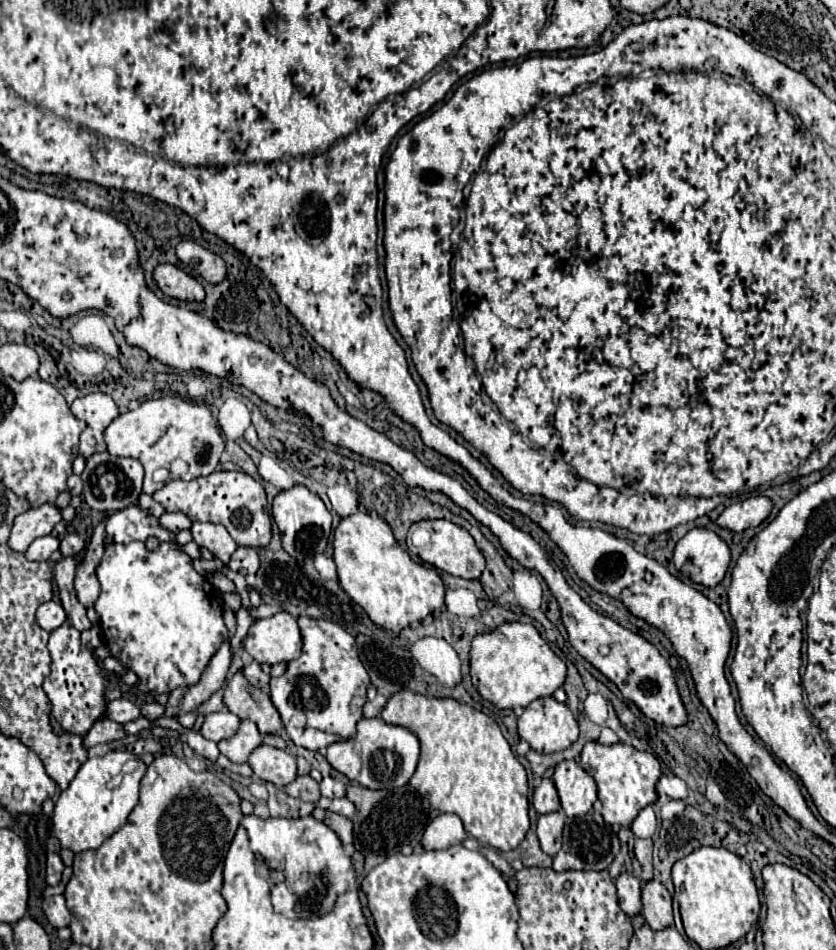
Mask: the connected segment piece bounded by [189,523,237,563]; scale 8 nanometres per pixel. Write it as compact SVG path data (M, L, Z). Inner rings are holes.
M193 523L189 531L193 533L193 541L199 547L209 549L217 559L221 559L225 563L229 561L229 557L237 549L237 543L233 541L233 537L229 535L229 531L223 525L215 525L215 523Z

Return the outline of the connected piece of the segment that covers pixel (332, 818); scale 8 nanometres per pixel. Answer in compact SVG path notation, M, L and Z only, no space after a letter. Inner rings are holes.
M315 807L313 817L317 821L323 821L327 827L331 827L345 847L353 843L353 823L351 823L351 819L337 815L337 813L331 813L331 811L325 811L325 809L319 809L319 807Z

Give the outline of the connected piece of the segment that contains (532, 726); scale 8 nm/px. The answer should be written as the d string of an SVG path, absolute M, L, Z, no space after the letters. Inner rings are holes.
M545 697L525 707L519 717L519 737L537 753L557 753L577 741L579 727L565 703Z

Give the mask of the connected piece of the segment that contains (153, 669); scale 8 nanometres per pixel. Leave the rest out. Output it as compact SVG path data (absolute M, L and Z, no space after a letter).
M133 541L129 545L111 543L105 547L97 577L101 583L101 595L93 607L101 617L105 645L123 667L137 675L137 689L141 693L171 693L179 687L199 683L203 669L217 653L219 645L229 639L229 633L223 623L221 597L213 585L191 567L191 557L185 555L175 541L161 543L153 553L145 549L143 541Z

